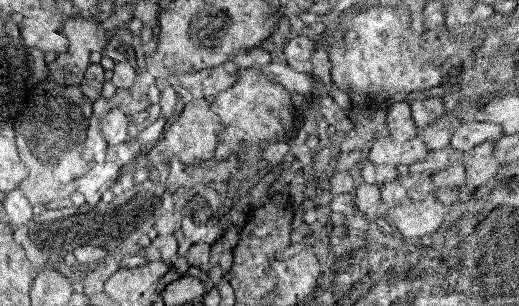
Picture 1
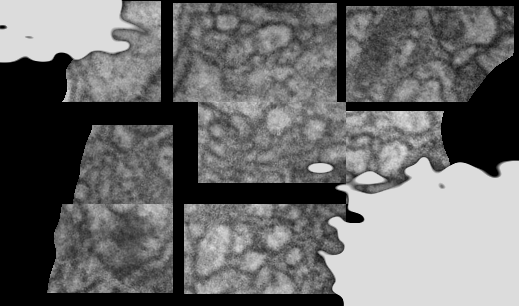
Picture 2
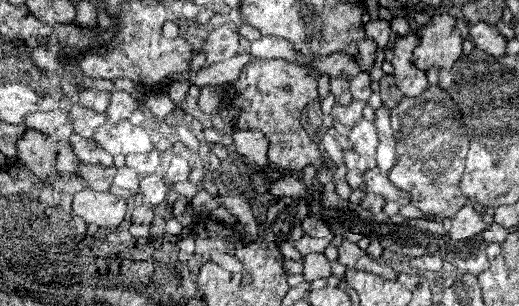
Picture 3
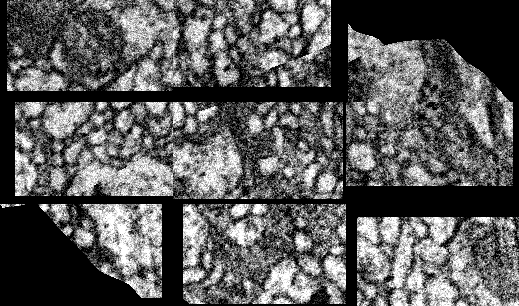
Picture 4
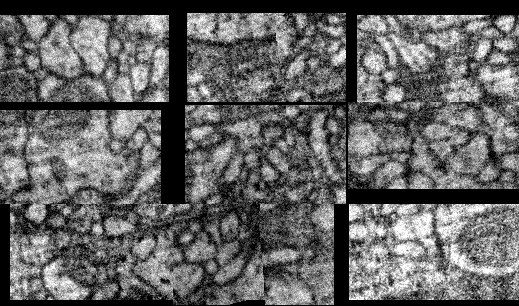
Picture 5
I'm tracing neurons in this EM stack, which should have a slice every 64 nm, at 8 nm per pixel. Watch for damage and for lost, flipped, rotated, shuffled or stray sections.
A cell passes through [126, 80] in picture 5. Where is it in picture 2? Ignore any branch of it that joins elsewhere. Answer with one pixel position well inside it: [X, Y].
[258, 14]

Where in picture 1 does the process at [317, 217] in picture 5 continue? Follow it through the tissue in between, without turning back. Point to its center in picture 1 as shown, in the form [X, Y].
[366, 194]

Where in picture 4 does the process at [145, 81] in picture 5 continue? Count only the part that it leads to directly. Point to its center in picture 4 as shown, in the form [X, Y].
[122, 121]

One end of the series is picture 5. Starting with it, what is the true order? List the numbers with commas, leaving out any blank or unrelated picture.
5, 4, 2, 3, 1

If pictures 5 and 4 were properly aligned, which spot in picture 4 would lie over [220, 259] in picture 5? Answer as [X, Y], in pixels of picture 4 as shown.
[293, 30]

